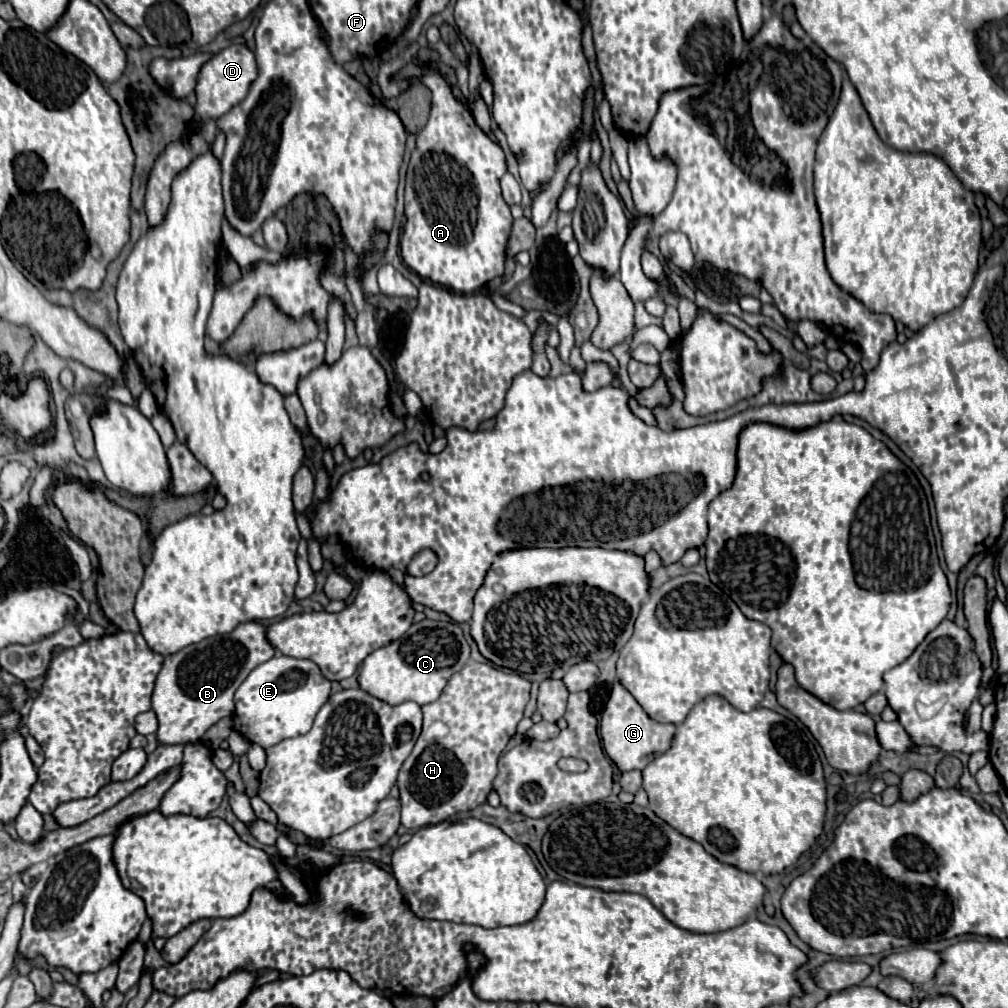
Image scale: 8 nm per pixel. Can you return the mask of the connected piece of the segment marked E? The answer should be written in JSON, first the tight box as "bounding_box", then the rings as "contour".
{"bounding_box":[234,656,330,748],"contour":[[[274,656],[256,666],[238,686],[234,696],[234,730],[242,732],[242,736],[254,744],[260,744],[262,748],[274,746],[280,740],[306,734],[312,728],[318,710],[328,702],[328,696],[330,680],[312,660]]]}

